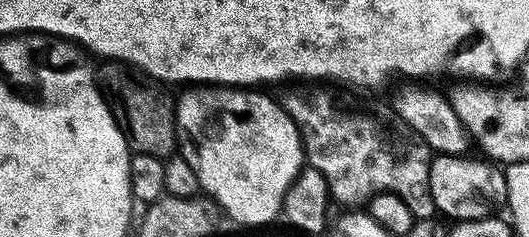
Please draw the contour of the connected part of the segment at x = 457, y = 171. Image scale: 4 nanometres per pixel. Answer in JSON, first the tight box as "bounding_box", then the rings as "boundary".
{"bounding_box":[430,154,505,220],"boundary":[[[435,154],[430,160],[430,188],[434,210],[447,220],[488,219],[497,212],[494,211],[497,207],[501,208],[505,204],[505,174],[493,162],[470,158],[466,155]]]}

